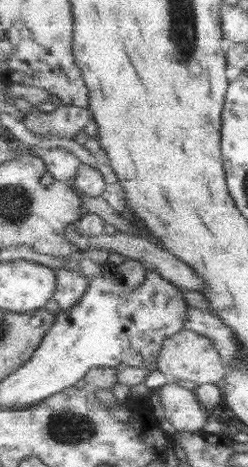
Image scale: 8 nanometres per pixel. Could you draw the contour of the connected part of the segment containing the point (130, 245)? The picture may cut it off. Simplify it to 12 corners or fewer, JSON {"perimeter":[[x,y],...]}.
{"perimeter":[[77,222],[67,237],[79,250],[106,248],[138,260],[178,287],[204,292],[183,260],[146,237],[120,232],[84,236]]}

